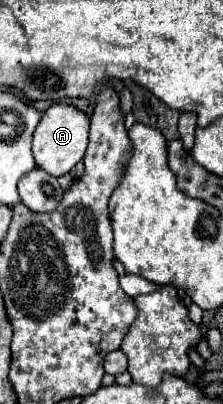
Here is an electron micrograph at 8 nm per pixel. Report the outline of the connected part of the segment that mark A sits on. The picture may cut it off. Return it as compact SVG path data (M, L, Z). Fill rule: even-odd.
M55 104L45 112L43 120L39 122L33 134L35 164L55 178L65 176L75 168L77 162L83 160L87 144L89 144L89 116L73 106Z

